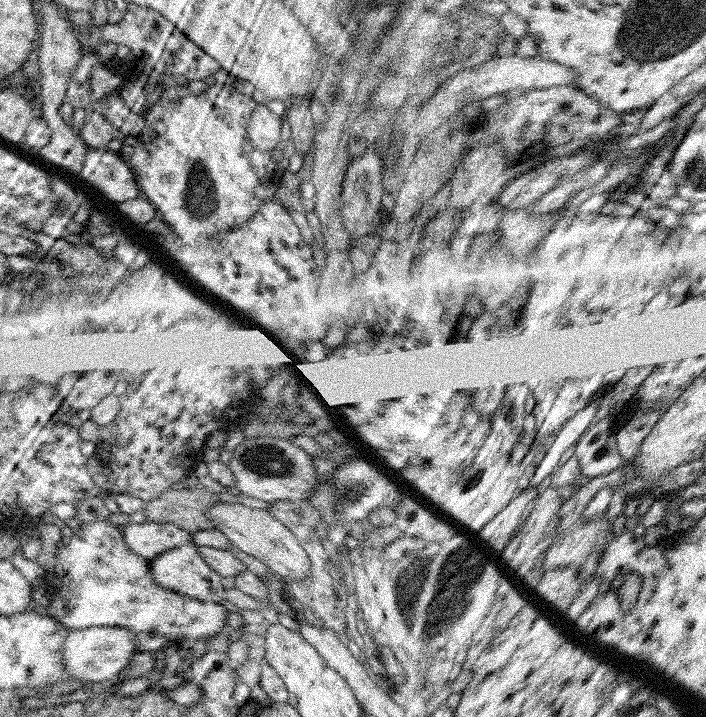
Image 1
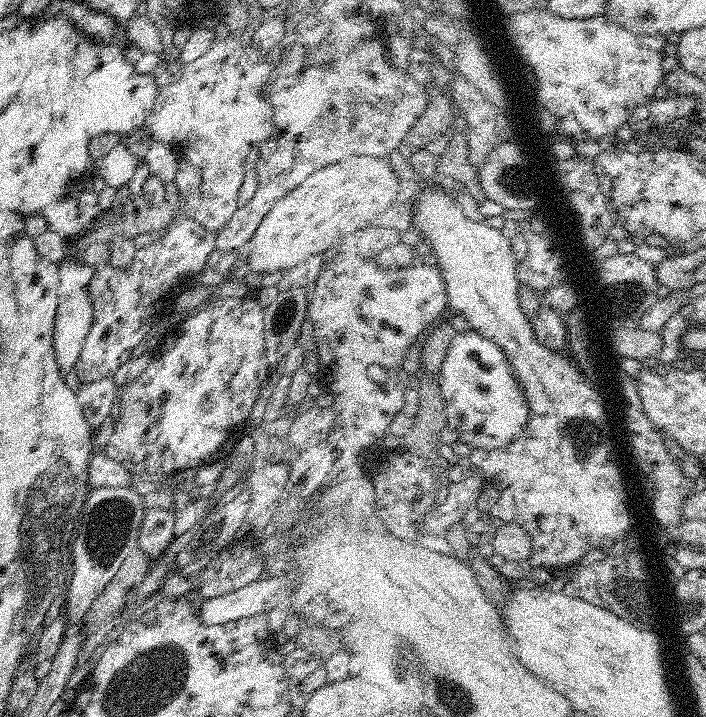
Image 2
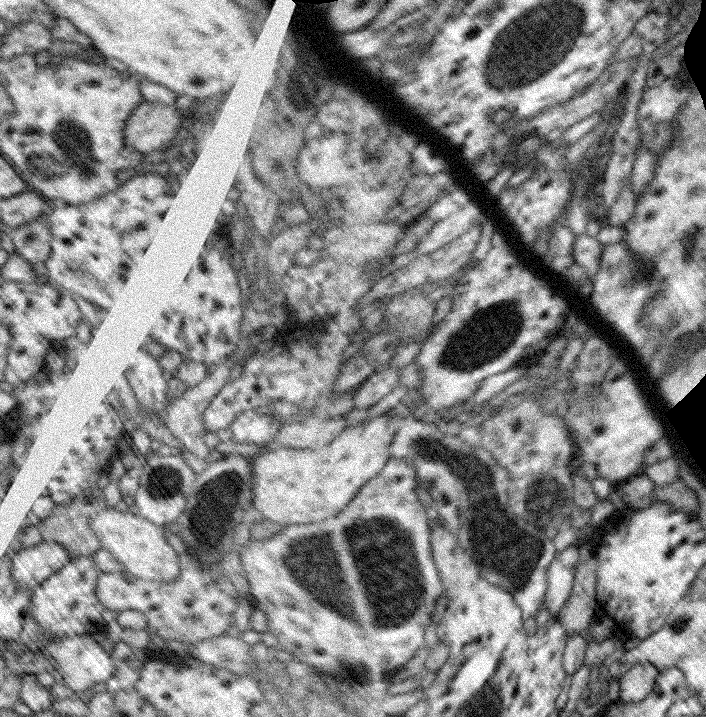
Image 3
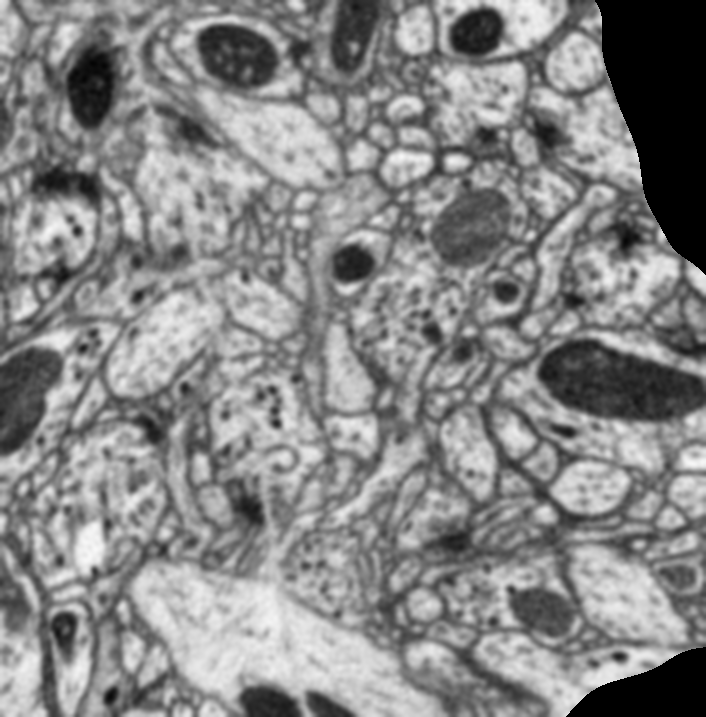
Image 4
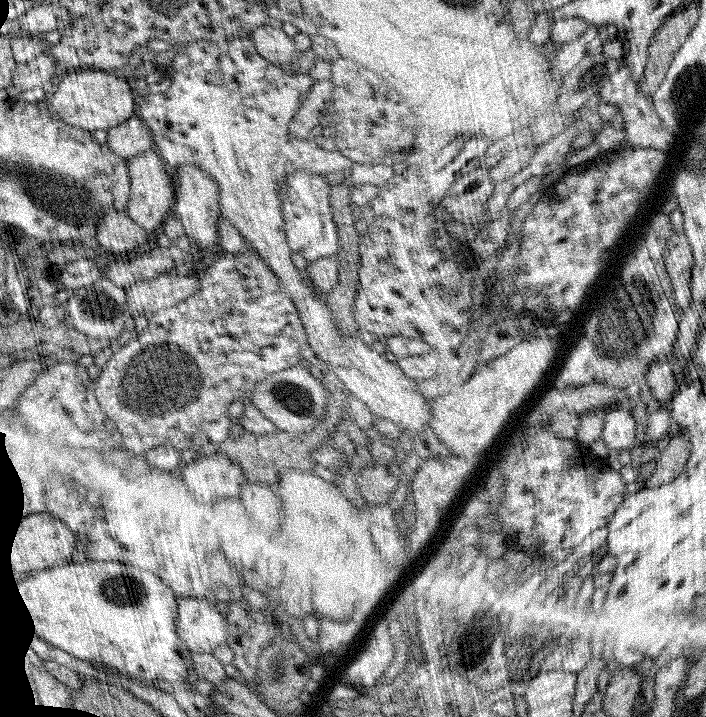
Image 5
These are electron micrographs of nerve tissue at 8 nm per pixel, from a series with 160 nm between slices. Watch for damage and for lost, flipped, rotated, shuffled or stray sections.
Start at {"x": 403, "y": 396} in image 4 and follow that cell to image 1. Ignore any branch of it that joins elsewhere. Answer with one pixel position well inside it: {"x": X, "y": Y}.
{"x": 156, "y": 439}

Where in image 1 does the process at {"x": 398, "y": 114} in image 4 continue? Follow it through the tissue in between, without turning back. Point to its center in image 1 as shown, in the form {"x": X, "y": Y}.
{"x": 181, "y": 569}

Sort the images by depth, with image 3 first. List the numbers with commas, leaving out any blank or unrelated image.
3, 1, 2, 5, 4

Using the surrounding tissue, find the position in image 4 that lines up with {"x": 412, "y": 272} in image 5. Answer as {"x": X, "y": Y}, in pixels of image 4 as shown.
{"x": 264, "y": 441}

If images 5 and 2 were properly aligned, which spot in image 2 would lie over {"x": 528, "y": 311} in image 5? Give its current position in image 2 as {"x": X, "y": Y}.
{"x": 266, "y": 306}

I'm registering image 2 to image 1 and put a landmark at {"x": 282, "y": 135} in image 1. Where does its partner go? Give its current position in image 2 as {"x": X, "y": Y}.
{"x": 495, "y": 526}

